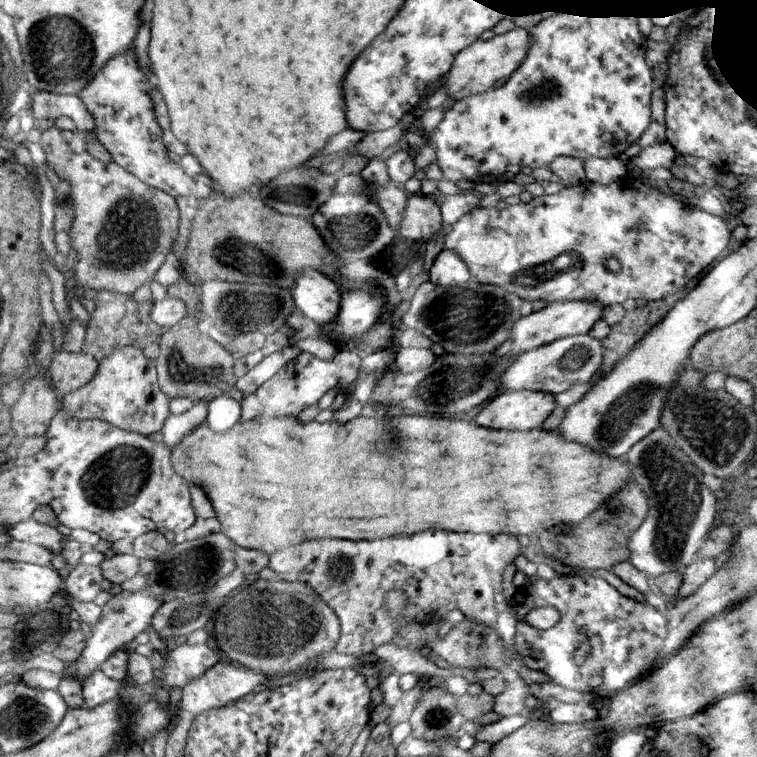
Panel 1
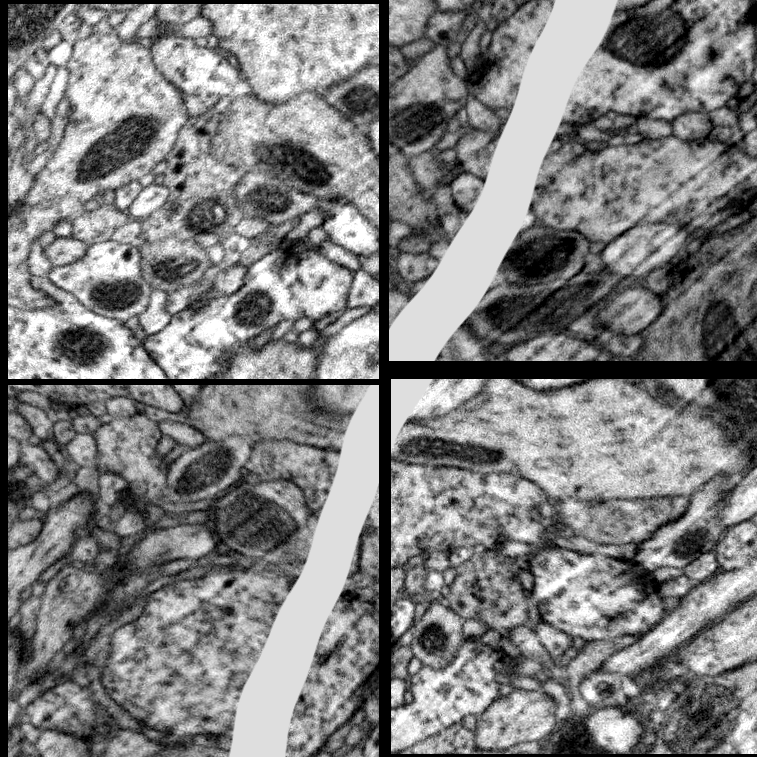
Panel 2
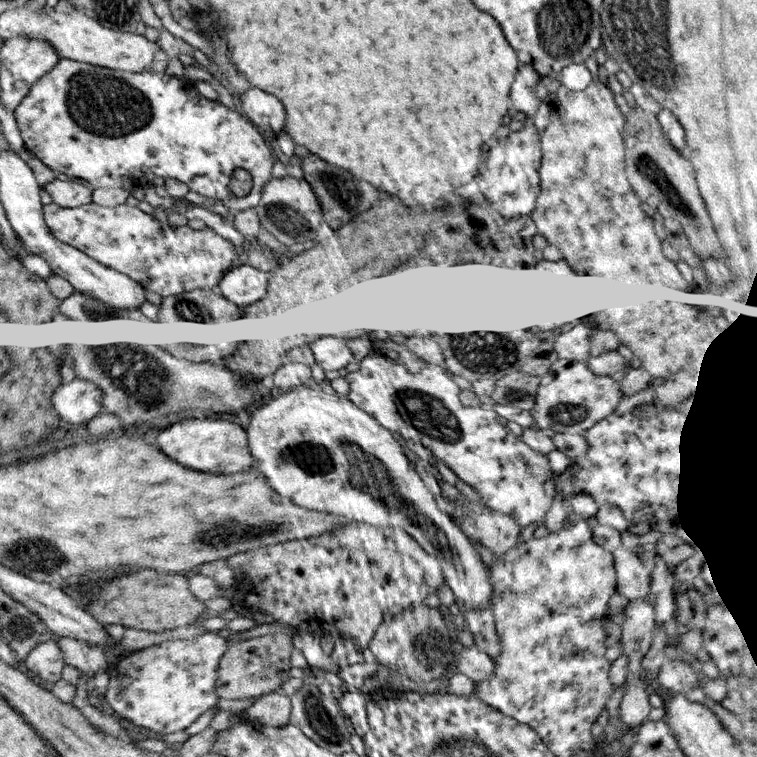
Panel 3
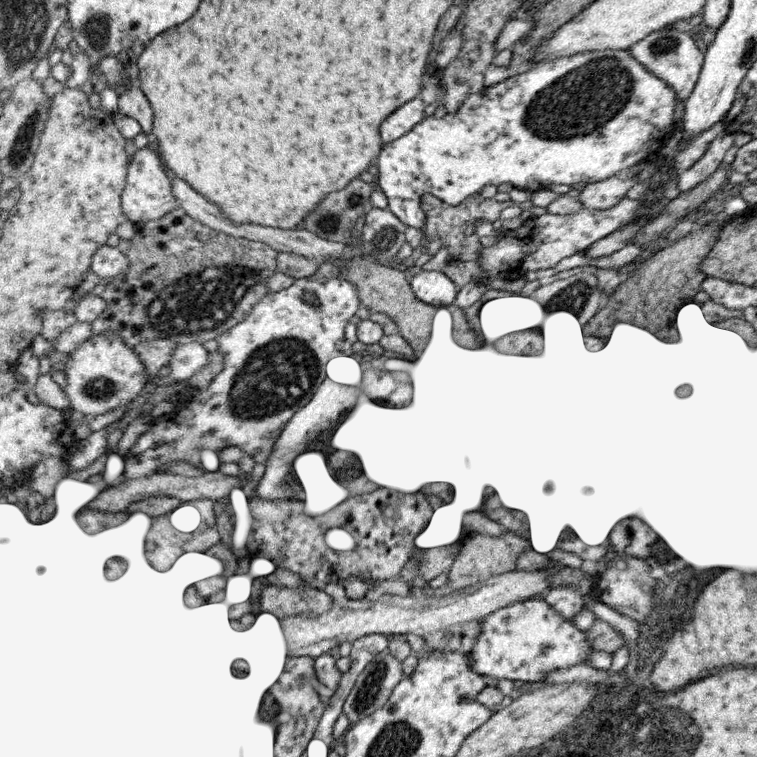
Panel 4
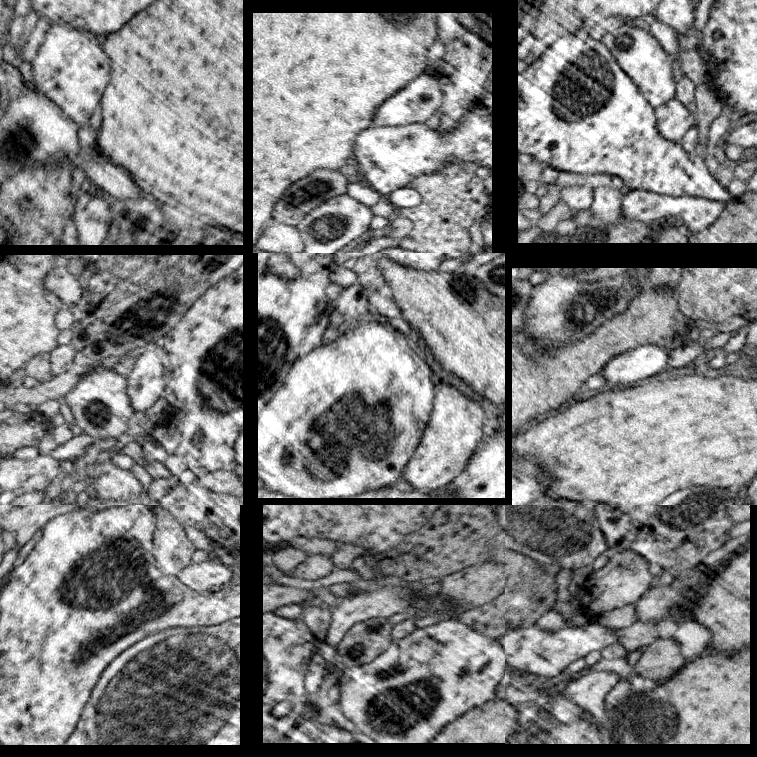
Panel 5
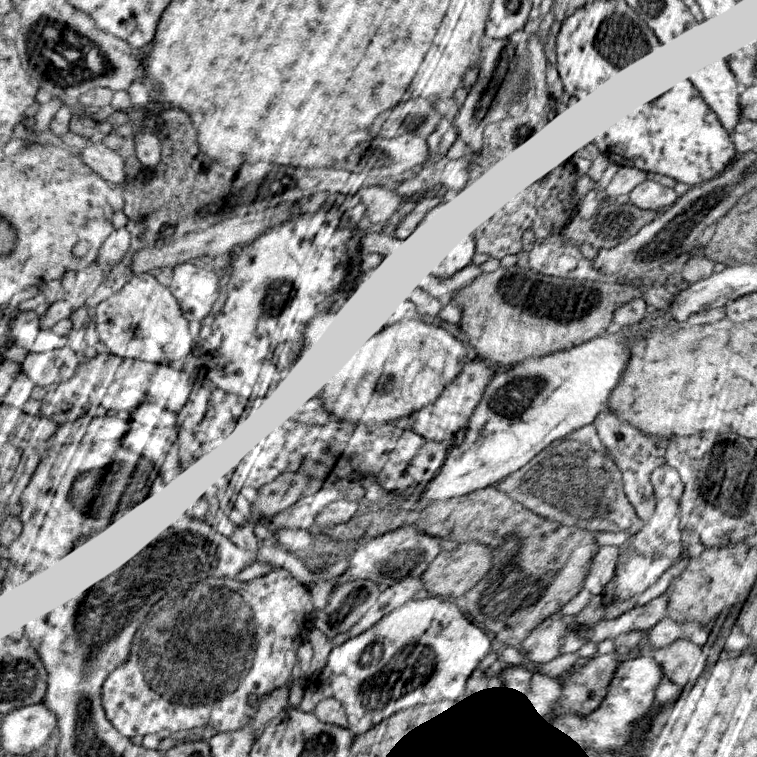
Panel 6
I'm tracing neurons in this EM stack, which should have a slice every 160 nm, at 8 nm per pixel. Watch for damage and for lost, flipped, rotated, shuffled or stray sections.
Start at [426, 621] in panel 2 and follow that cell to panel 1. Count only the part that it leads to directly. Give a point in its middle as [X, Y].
[436, 718]

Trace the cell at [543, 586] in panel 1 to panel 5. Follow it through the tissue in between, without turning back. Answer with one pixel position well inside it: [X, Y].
[543, 652]

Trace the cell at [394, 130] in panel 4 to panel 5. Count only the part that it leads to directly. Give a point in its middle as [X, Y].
[410, 108]

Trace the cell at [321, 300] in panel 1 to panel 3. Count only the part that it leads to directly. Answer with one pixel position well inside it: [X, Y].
[332, 353]

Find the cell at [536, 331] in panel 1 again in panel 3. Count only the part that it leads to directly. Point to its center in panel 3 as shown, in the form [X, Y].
[18, 190]

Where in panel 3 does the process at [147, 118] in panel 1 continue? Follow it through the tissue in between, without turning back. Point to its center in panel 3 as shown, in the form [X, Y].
[508, 176]

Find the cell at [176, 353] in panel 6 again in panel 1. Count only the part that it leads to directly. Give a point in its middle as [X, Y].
[126, 389]

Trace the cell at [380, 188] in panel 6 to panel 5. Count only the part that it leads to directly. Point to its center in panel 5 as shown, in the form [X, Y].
[278, 238]

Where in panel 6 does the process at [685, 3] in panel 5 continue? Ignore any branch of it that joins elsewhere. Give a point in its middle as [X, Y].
[717, 5]

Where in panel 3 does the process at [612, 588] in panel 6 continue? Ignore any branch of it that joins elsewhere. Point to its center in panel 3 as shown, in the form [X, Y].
[44, 662]

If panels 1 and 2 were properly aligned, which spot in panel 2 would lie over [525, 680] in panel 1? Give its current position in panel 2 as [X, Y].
[538, 637]

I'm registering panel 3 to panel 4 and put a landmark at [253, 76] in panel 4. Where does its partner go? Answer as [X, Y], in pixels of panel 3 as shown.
[394, 61]

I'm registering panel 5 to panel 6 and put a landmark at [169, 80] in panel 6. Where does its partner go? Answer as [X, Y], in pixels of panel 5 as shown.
[114, 169]

